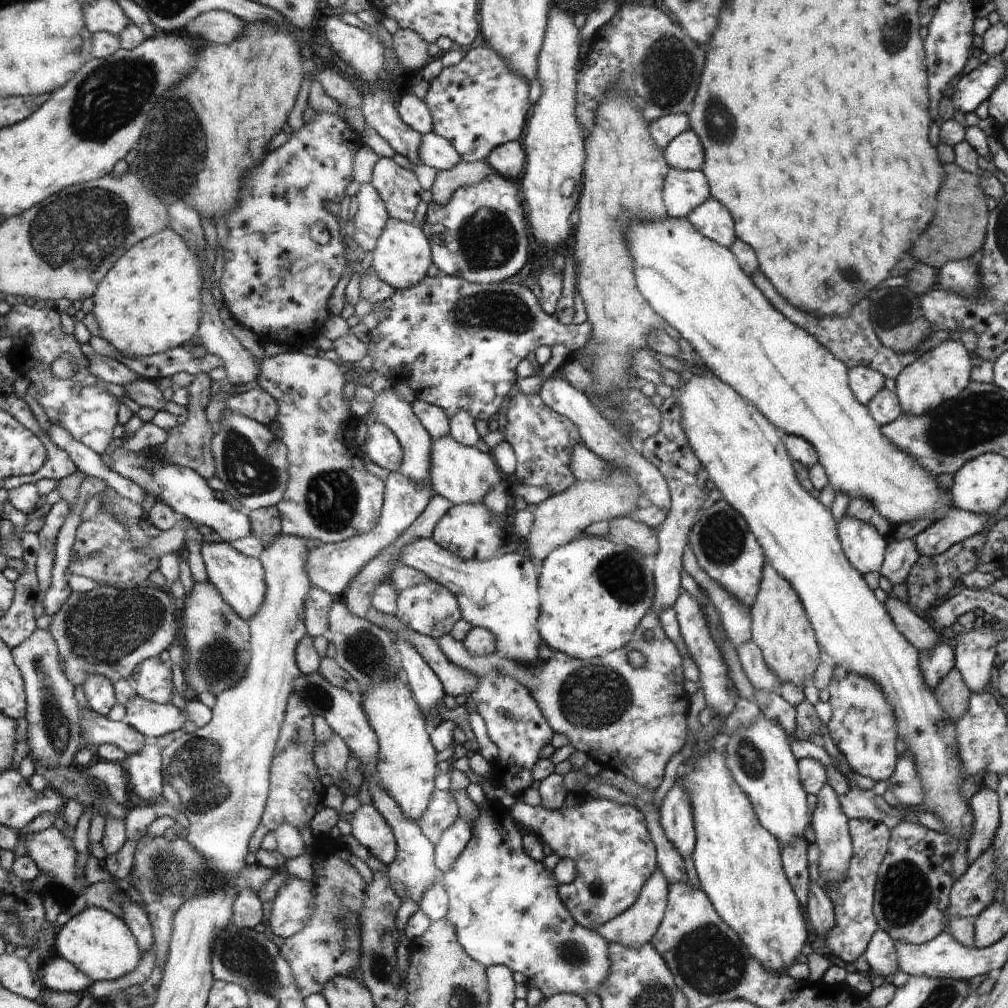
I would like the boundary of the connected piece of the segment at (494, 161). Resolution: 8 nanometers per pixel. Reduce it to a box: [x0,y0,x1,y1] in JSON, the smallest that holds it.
[486,141,527,180]

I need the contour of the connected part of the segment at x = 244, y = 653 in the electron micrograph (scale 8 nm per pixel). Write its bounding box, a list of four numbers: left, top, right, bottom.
[181,579,252,699]

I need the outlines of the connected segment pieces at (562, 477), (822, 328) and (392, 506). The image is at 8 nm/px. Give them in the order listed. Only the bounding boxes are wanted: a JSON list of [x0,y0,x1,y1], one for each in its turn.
[[505,391,582,495],[749,268,927,381],[307,470,433,599]]

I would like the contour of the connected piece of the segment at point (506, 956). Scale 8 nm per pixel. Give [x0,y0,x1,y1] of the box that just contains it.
[442,800,612,998]

